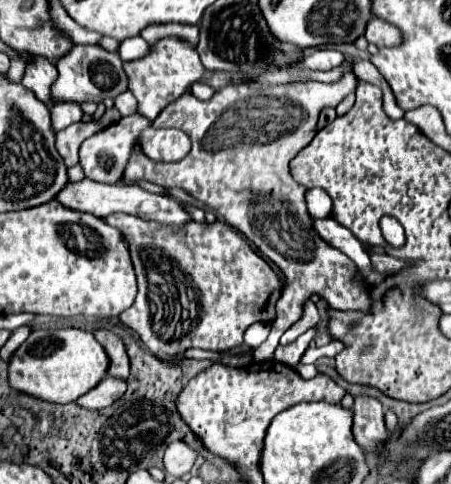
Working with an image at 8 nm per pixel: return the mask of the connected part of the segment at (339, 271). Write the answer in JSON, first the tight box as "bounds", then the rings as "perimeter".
{"bounds":[125,73,369,361],"perimeter":[[[345,73],[335,83],[287,83],[287,85],[269,85],[269,87],[253,87],[253,85],[231,85],[219,89],[211,99],[201,101],[193,97],[191,91],[185,91],[179,99],[169,103],[159,117],[151,123],[157,127],[179,127],[191,139],[191,151],[185,159],[175,163],[161,163],[149,159],[139,145],[133,147],[129,163],[125,167],[125,181],[133,183],[135,179],[145,179],[157,183],[161,187],[181,187],[209,209],[217,211],[231,227],[241,231],[267,259],[271,259],[285,275],[285,285],[281,297],[277,301],[277,317],[273,321],[271,333],[267,341],[253,351],[255,361],[269,361],[273,357],[275,347],[279,345],[279,337],[301,317],[301,307],[311,295],[321,295],[331,307],[339,311],[345,309],[361,309],[369,311],[369,293],[367,285],[355,281],[355,263],[343,255],[339,249],[327,245],[313,229],[307,207],[305,207],[305,187],[293,181],[289,173],[289,161],[313,139],[317,133],[317,117],[323,107],[337,107],[349,93],[357,87],[355,73]]]}

